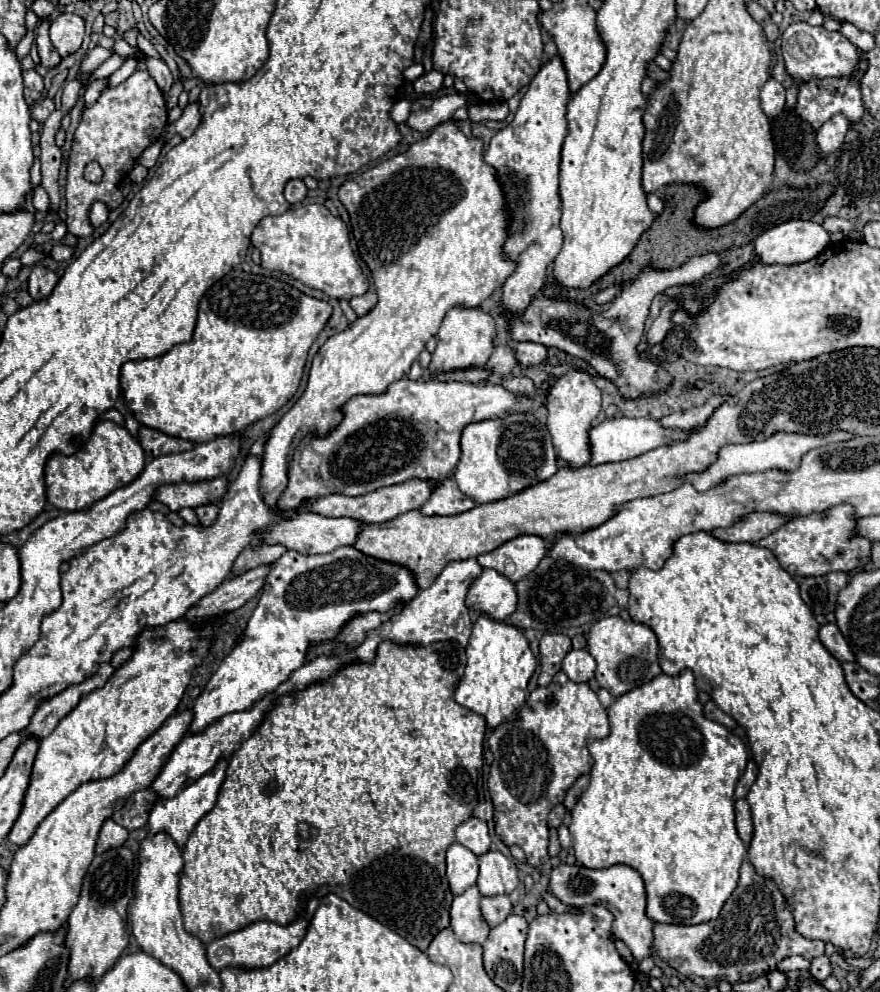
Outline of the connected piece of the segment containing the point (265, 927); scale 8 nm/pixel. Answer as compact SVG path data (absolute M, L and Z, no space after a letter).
M300 912L298 918L294 922L290 922L288 926L282 926L282 924L276 924L276 922L254 922L254 924L250 924L250 926L238 930L238 932L216 938L212 944L206 946L210 966L220 972L224 966L264 968L264 966L270 966L270 964L278 962L290 950L294 950L294 946L298 946L298 942L304 938L306 928L308 928L308 918L304 914L306 912Z

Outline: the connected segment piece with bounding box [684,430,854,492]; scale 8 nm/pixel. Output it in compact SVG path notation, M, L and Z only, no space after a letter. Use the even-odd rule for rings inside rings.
M830 430L826 434L790 434L790 432L778 432L778 434L772 434L770 438L766 438L762 442L730 444L730 446L720 448L718 460L714 464L710 464L702 472L684 474L684 480L688 484L692 484L698 492L706 492L706 490L710 490L714 486L720 486L730 476L738 476L738 474L746 474L746 472L768 472L768 470L790 472L790 470L798 468L798 462L802 462L802 458L810 450L814 450L818 446L826 446L830 442L844 442L844 440L850 440L850 438L854 438L854 434L846 434L846 430Z

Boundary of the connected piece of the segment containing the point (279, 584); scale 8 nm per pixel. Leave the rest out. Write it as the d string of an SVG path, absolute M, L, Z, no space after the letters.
M352 546L316 556L288 550L270 564L260 602L248 620L242 642L222 660L220 668L196 698L188 734L200 734L222 716L246 712L262 698L276 692L276 688L306 662L308 646L336 636L352 616L370 610L386 612L398 602L412 600L416 592L418 586L410 570L364 556Z

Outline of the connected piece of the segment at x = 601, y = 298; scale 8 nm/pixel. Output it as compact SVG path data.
M618 284L618 286L608 286L606 290L600 290L596 296L594 296L594 302L596 304L606 304L606 302L612 302L616 298L616 294L622 290L624 286Z

